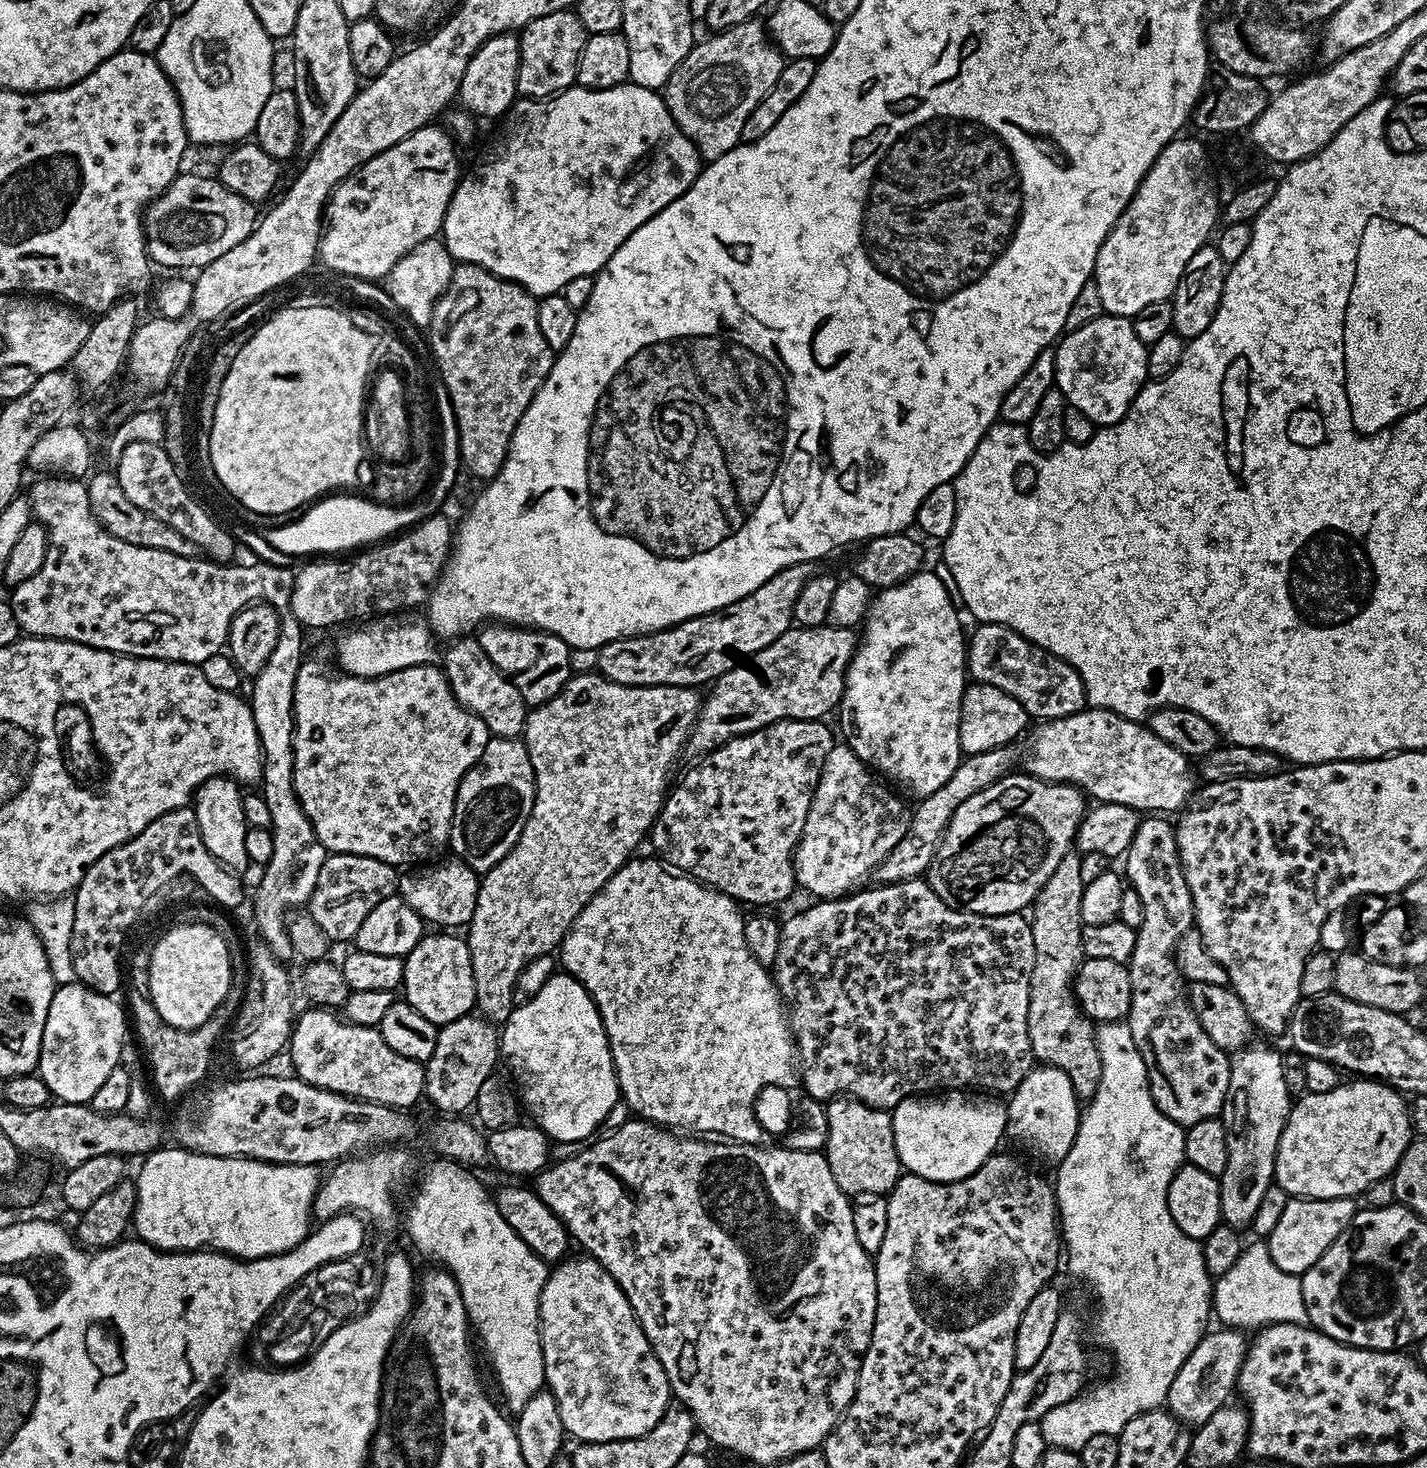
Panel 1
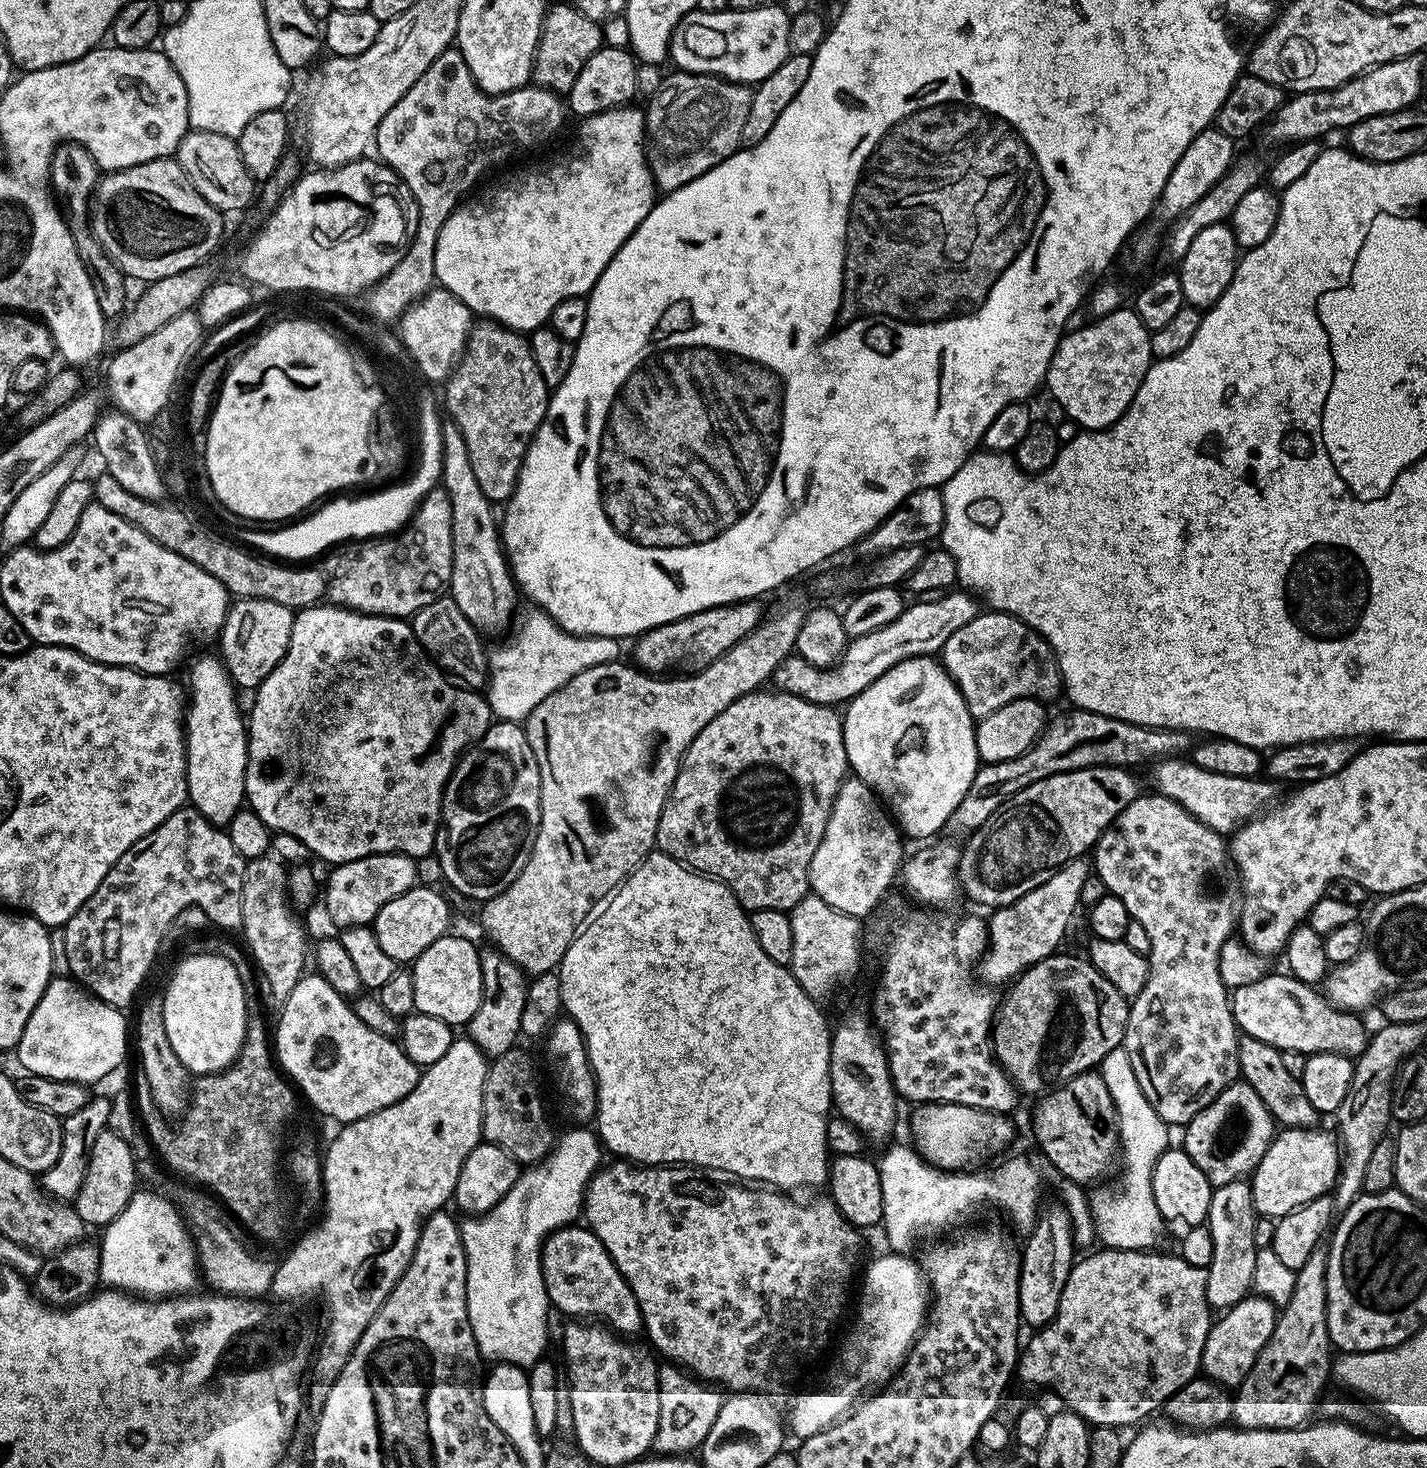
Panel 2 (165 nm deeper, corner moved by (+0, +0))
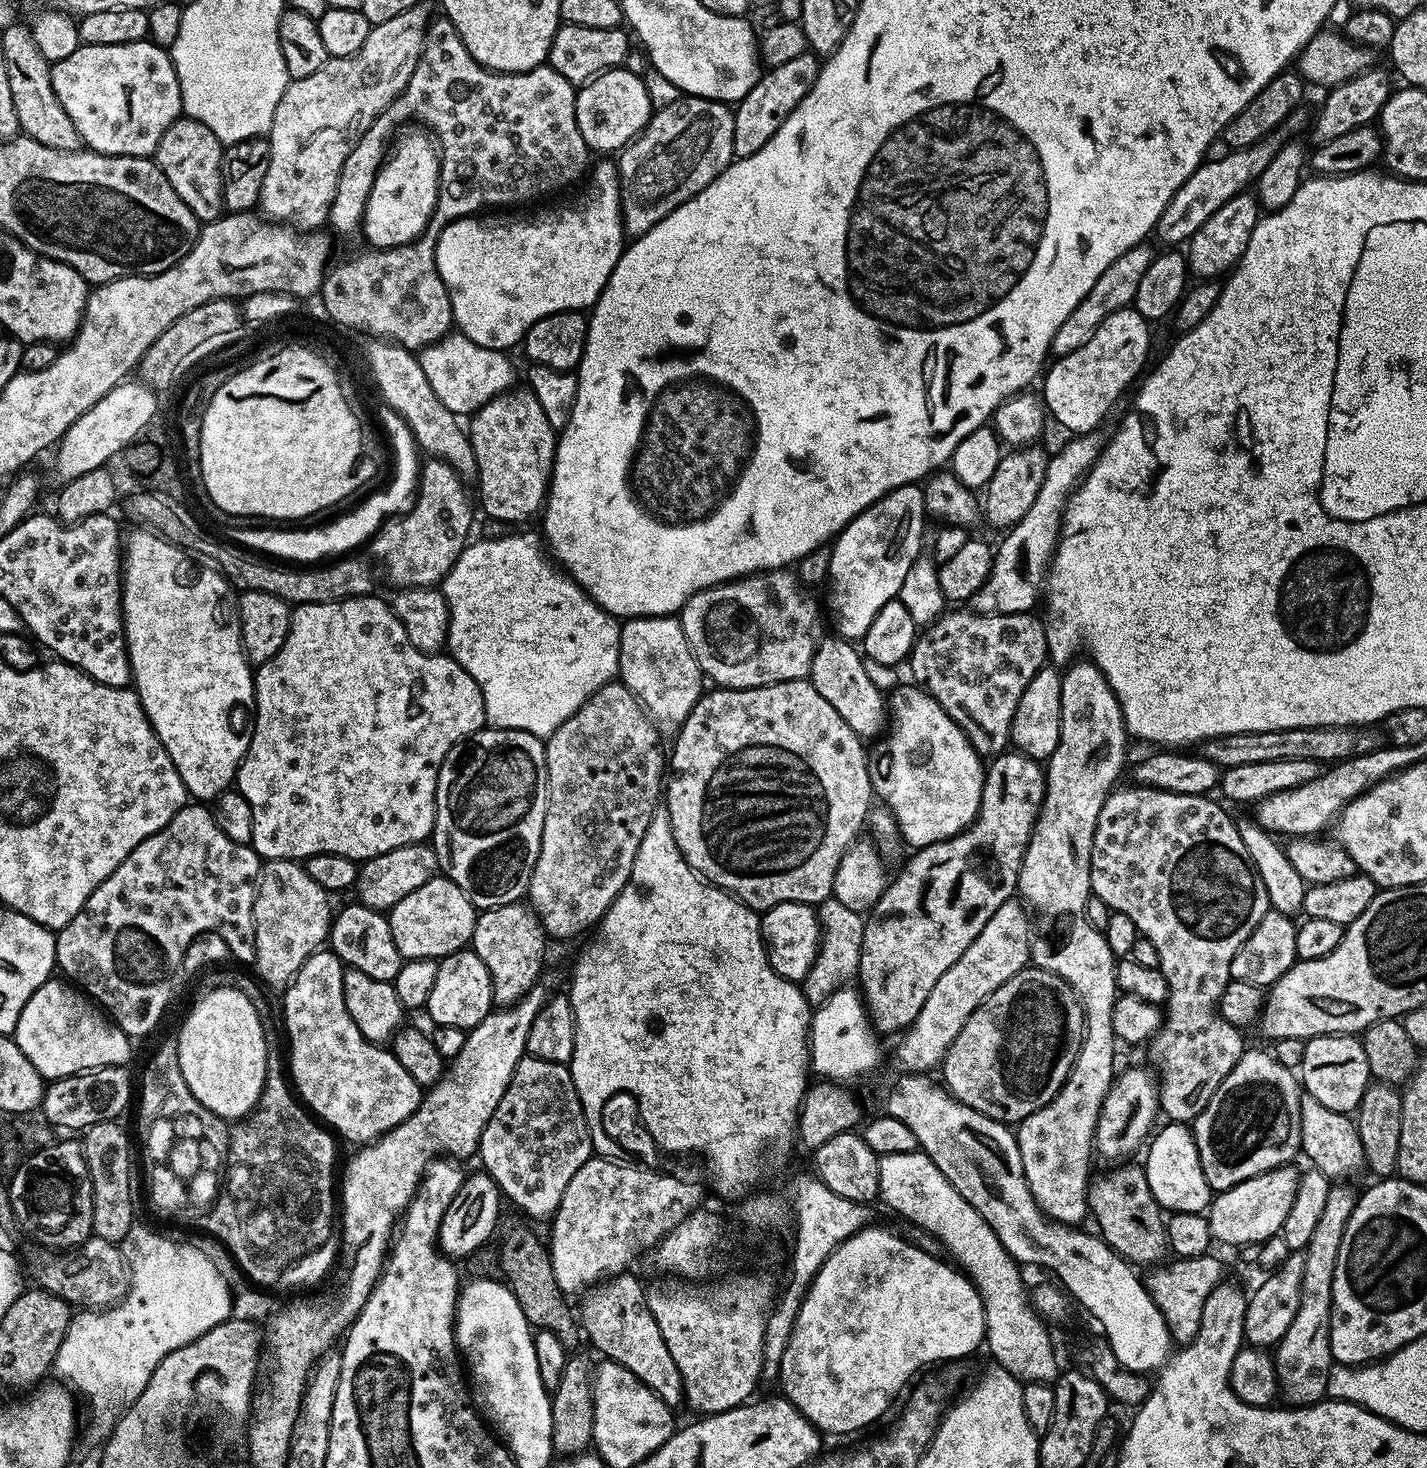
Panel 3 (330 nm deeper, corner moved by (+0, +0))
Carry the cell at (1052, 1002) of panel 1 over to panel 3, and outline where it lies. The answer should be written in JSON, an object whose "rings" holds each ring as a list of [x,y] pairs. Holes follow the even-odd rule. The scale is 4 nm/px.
{"rings":[[[1120,1162],[1109,1170],[1105,1176],[1100,1176],[1091,1181],[1088,1185],[1088,1211],[1091,1219],[1096,1219],[1099,1235],[1116,1253],[1133,1266],[1148,1264],[1147,1266],[1156,1266],[1161,1263],[1164,1255],[1169,1255],[1168,1246],[1168,1226],[1165,1213],[1160,1204],[1154,1198],[1150,1190],[1150,1182],[1146,1178],[1143,1167],[1136,1162]]]}

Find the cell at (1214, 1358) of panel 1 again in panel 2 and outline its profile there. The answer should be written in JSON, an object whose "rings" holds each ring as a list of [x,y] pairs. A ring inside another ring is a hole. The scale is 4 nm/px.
{"rings":[[[1255,1294],[1245,1296],[1234,1307],[1227,1309],[1221,1315],[1224,1317],[1221,1320],[1219,1317],[1208,1332],[1200,1363],[1203,1375],[1218,1381],[1229,1390],[1235,1389],[1246,1378],[1246,1374],[1250,1374],[1250,1366],[1254,1366],[1270,1334],[1274,1334],[1277,1315],[1277,1305]]]}

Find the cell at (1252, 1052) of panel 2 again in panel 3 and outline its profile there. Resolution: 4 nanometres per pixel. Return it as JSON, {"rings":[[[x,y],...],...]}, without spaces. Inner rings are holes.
{"rings":[[[1304,1094],[1300,1098],[1300,1152],[1308,1155],[1313,1169],[1329,1182],[1348,1182],[1365,1171],[1362,1138],[1358,1138],[1355,1119],[1347,1112],[1326,1110],[1318,1098]]]}

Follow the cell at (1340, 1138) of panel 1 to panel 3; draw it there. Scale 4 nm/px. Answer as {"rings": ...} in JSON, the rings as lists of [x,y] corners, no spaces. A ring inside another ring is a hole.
{"rings":[[[1292,1166],[1275,1168],[1219,1193],[1206,1212],[1213,1241],[1243,1246],[1263,1244],[1277,1235],[1286,1222],[1286,1214],[1290,1214],[1290,1206],[1294,1206],[1294,1194],[1298,1194],[1301,1173],[1294,1169]]]}

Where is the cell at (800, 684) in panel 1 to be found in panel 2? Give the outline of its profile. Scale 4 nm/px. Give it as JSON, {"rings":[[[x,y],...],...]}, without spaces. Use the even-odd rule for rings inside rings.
{"rings":[[[948,590],[939,598],[920,598],[917,600],[920,600],[917,604],[909,603],[904,612],[898,614],[898,618],[894,618],[894,622],[890,622],[878,630],[870,630],[870,634],[851,637],[844,655],[841,656],[837,664],[830,668],[819,668],[795,654],[788,656],[776,667],[775,687],[781,692],[801,696],[815,704],[843,705],[862,690],[866,690],[866,686],[870,686],[870,682],[882,678],[882,674],[886,674],[886,670],[897,668],[899,664],[915,656],[935,657],[946,646],[946,638],[950,638],[950,634],[962,630],[962,626],[966,626],[966,622],[974,622],[974,618],[979,616],[982,611],[981,601],[967,590]]]}

